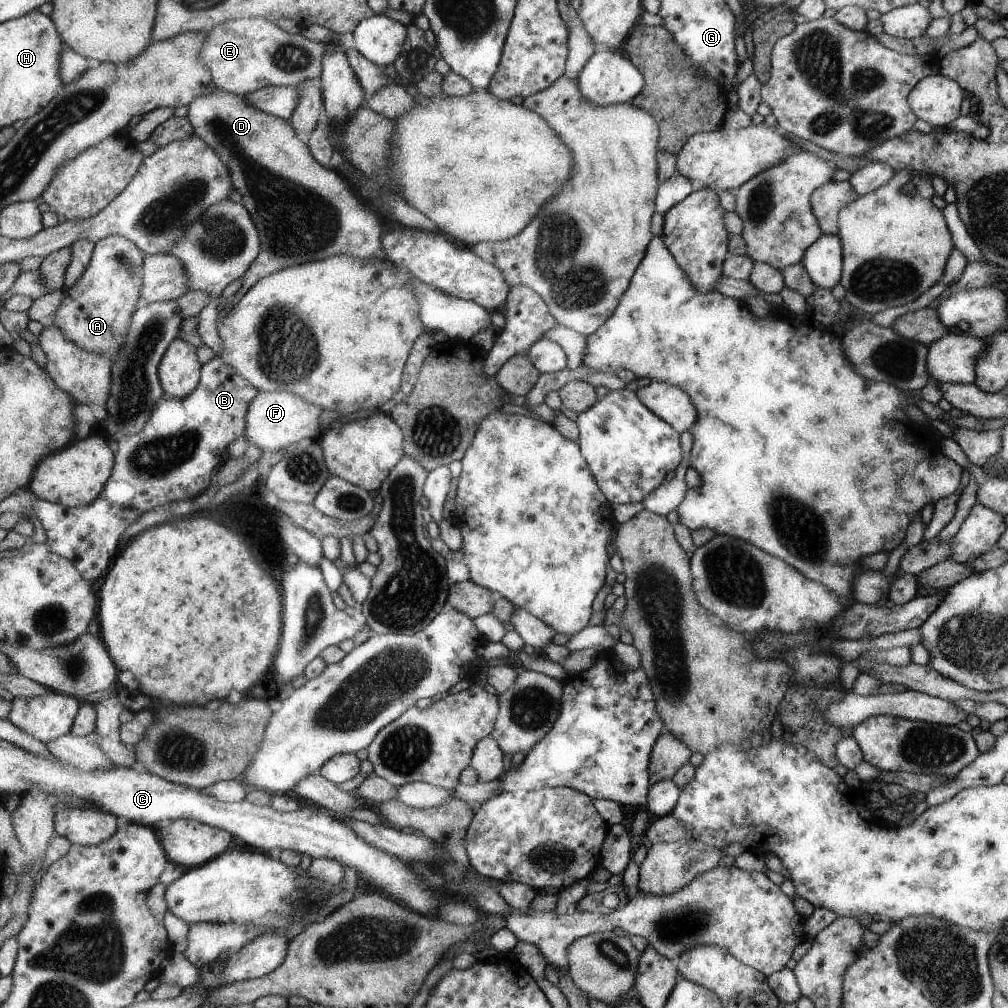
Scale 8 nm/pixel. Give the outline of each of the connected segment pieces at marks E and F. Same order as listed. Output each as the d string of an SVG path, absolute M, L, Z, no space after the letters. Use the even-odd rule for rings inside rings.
M247 16L213 29L208 34L202 59L211 69L217 88L246 96L271 85L300 85L307 79L321 78L327 53L327 43L289 34L265 17Z
M260 391L250 404L246 433L252 444L258 446L262 452L291 448L303 439L322 436L319 424L321 411L315 403L306 401L291 391Z

